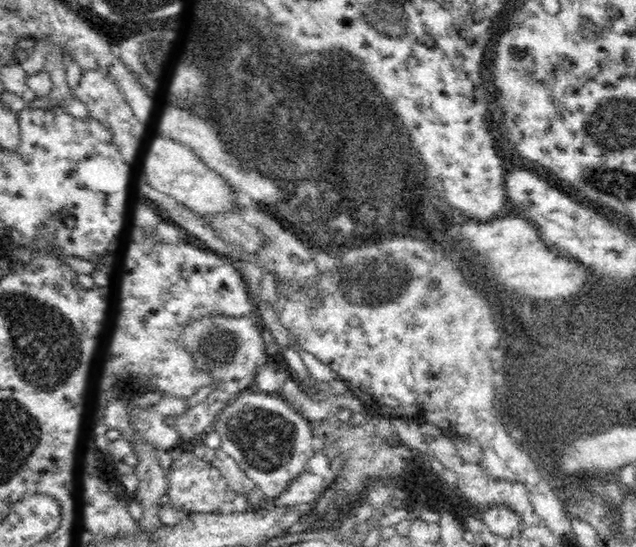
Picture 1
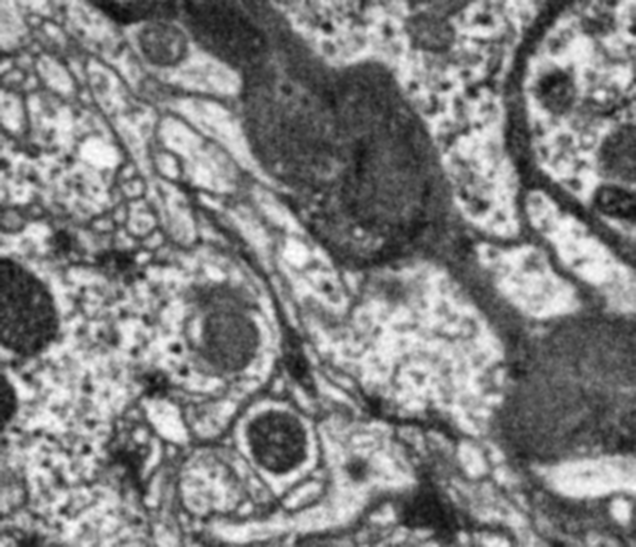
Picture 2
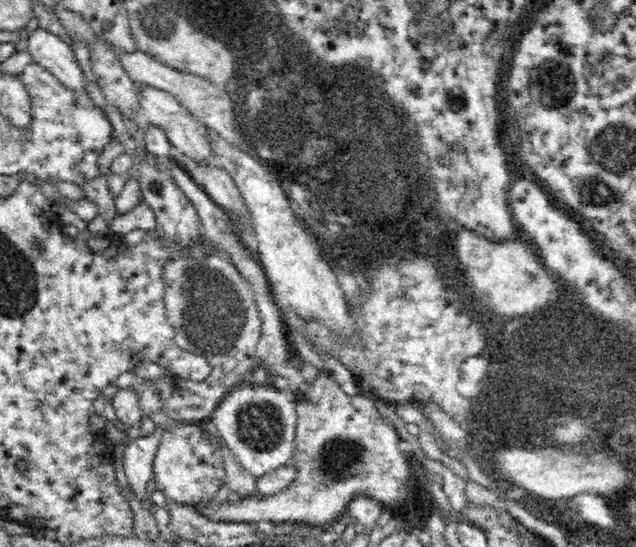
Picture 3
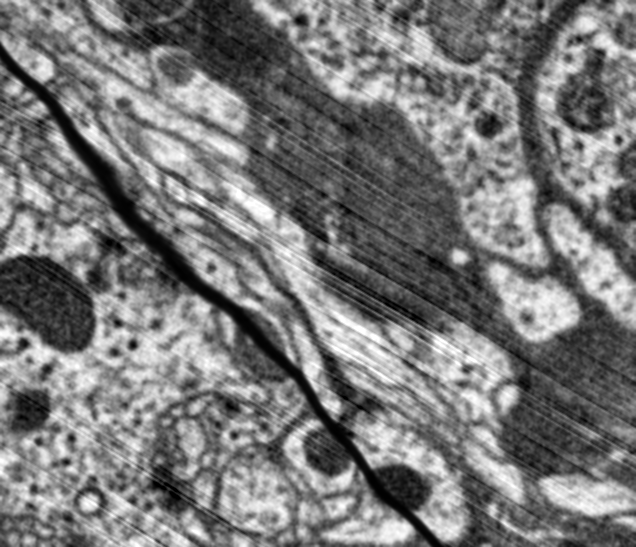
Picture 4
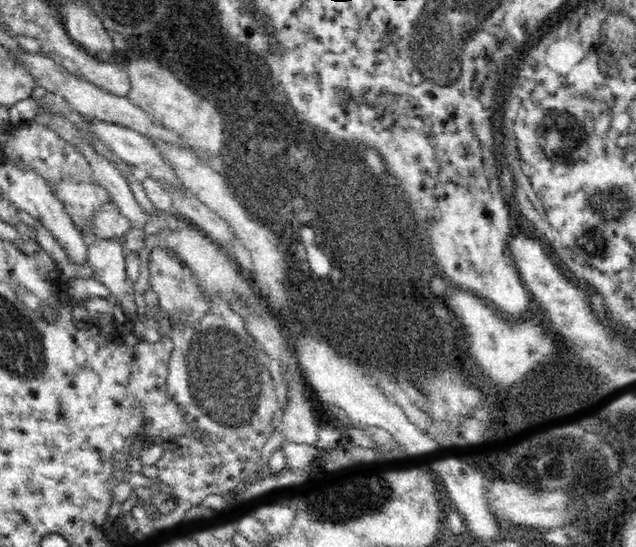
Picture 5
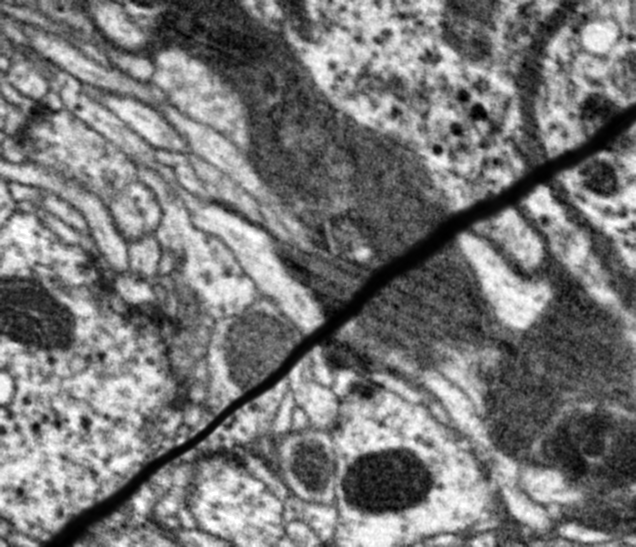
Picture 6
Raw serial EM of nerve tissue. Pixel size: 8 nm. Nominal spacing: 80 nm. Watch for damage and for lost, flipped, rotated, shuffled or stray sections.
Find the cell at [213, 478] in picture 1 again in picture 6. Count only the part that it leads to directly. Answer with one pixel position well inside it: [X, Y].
[229, 502]

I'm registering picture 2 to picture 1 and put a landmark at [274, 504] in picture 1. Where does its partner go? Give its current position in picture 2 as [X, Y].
[284, 506]

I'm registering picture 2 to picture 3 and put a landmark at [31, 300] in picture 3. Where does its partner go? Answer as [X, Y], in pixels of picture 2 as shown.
[43, 328]

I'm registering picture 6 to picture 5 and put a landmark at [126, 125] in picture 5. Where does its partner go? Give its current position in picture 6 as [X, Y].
[159, 109]

